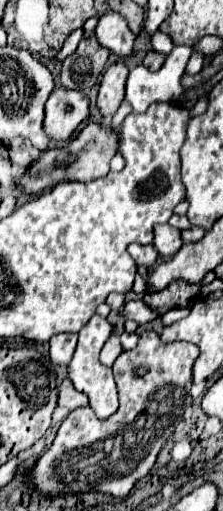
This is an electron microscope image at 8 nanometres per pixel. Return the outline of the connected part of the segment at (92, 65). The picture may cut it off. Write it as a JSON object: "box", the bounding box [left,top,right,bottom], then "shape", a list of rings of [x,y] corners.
{"box":[59,39,109,91],"shape":[[[83,39],[73,55],[63,61],[59,83],[65,89],[87,91],[97,83],[99,73],[105,67],[109,49],[101,47],[95,39]]]}

